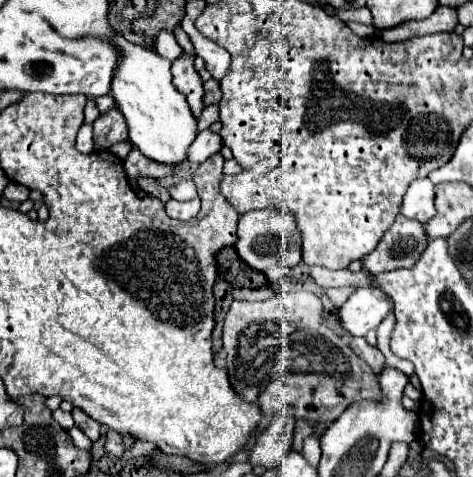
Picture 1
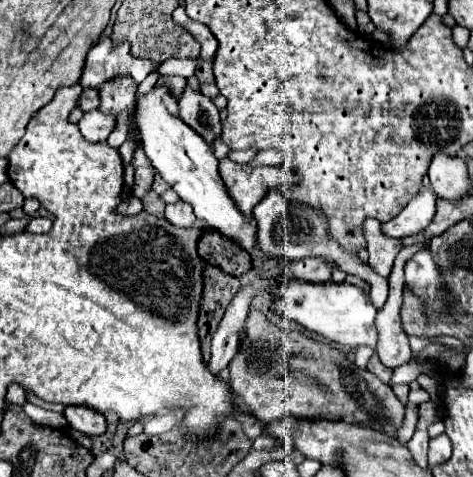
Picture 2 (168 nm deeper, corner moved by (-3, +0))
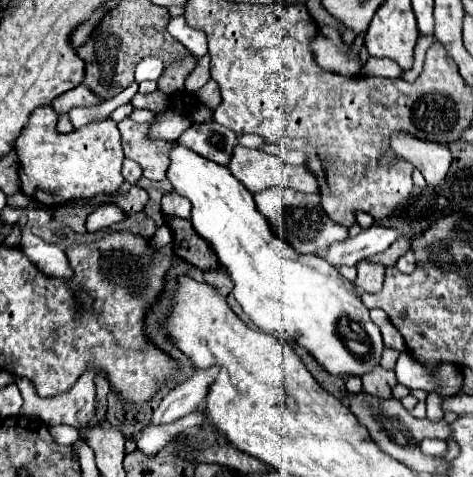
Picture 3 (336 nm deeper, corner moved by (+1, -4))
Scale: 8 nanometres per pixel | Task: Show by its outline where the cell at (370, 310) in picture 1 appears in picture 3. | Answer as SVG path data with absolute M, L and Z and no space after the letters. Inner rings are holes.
M173 141L173 145L167 151L167 157L169 157L167 179L173 185L173 191L191 201L193 205L191 223L195 231L203 239L207 239L207 243L215 249L223 269L227 269L227 273L231 275L231 281L235 285L233 287L235 299L259 329L271 333L280 341L293 339L295 343L305 347L319 361L319 365L327 369L331 375L361 377L379 365L385 343L379 327L371 323L369 309L363 305L351 281L339 275L339 271L331 267L327 261L323 261L321 255L299 255L291 251L289 243L277 239L269 229L267 219L257 211L253 195L239 181L235 181L235 177L227 171L227 167L203 159L201 155L181 145L179 141Z

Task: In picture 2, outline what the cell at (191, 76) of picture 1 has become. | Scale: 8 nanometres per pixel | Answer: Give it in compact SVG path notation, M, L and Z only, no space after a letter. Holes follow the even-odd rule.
M187 87L179 99L179 115L183 117L183 123L197 131L209 145L221 137L223 125L219 119L219 109L203 93Z

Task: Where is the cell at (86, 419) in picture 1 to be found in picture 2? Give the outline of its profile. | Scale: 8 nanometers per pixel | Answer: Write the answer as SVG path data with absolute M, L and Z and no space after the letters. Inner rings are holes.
M65 407L63 417L75 431L81 431L89 437L103 435L107 429L105 417L99 415L99 411L91 411L91 407Z

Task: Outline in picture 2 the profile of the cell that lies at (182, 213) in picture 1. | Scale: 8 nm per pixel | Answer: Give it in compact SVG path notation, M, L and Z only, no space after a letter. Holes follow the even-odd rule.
M177 201L175 205L165 207L165 219L173 223L175 227L193 227L195 225L195 213L193 207L185 201Z

